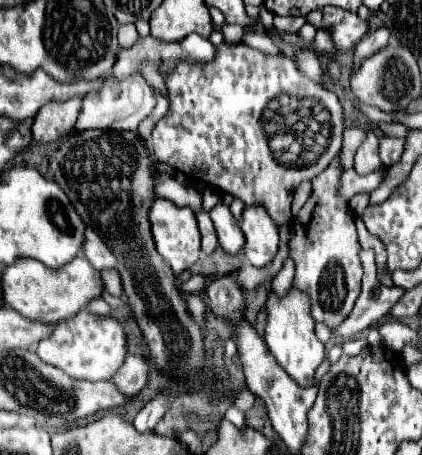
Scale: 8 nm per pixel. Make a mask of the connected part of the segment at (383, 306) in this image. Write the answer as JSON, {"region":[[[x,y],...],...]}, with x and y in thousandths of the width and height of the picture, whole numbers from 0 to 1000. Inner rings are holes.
{"region":[[[855,547],[855,578],[860,578],[860,635],[855,648],[832,684],[832,692],[799,719],[789,732],[808,736],[813,745],[832,745],[860,723],[870,723],[879,710],[893,710],[908,701],[927,675],[955,653],[960,635],[950,631],[912,631],[893,618],[889,604],[889,556]]]}

